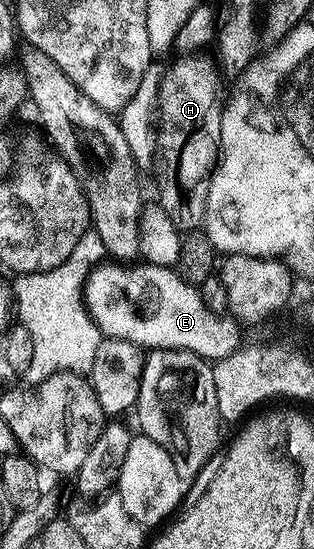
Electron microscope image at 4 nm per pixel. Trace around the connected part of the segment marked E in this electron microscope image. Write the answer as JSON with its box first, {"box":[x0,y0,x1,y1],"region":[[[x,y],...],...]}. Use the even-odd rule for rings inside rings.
{"box":[86,264,241,363],"region":[[[103,264],[92,275],[86,291],[86,303],[92,320],[104,337],[126,339],[148,351],[184,349],[212,363],[225,360],[237,352],[241,329],[239,322],[230,315],[214,313],[200,295],[201,290],[188,284],[179,272],[167,268],[157,270],[158,275],[150,278],[148,285],[140,291],[140,297],[144,300],[143,309],[138,298],[128,297],[128,285],[115,269],[117,266],[112,265]]]}

